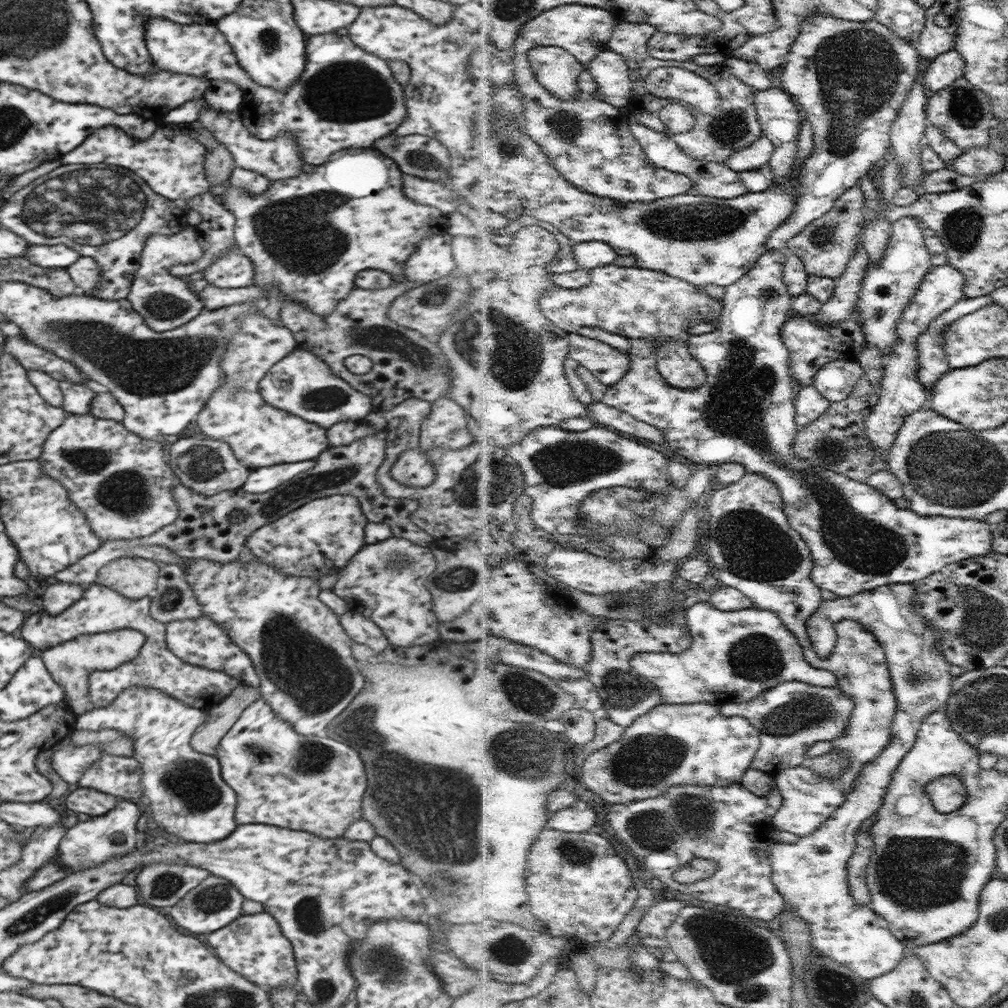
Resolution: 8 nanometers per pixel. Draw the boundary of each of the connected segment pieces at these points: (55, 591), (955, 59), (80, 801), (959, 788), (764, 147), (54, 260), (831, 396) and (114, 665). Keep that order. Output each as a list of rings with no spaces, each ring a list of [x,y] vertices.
[[[58,582],[56,584],[48,585],[44,592],[42,600],[43,612],[49,616],[58,616],[64,613],[64,610],[78,602],[87,586],[72,585],[70,583]]]
[[[952,49],[936,56],[922,74],[922,81],[929,93],[945,89],[965,73],[965,59]]]
[[[79,787],[70,794],[66,794],[65,804],[74,813],[82,812],[91,817],[103,815],[112,810],[116,805],[118,797],[103,793],[94,788]]]
[[[948,774],[946,777],[938,777],[929,781],[928,794],[933,805],[942,814],[958,810],[967,799],[961,778],[955,774]]]
[[[762,136],[760,140],[754,143],[738,154],[730,157],[728,165],[733,170],[742,174],[745,171],[758,169],[773,160],[774,154],[777,152],[777,147],[772,139],[768,136]]]
[[[31,245],[26,249],[23,257],[44,268],[68,269],[81,255],[65,245]]]
[[[840,359],[830,362],[817,374],[814,386],[834,404],[847,400],[866,374],[858,361]]]
[[[119,629],[106,633],[82,635],[42,651],[40,659],[52,678],[65,690],[66,703],[79,718],[94,706],[89,695],[89,677],[94,671],[114,671],[132,661],[140,652],[145,636],[137,631]]]

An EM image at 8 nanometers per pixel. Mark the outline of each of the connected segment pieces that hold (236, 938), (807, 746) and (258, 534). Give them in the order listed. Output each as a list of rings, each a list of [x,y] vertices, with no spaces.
[[[267,912],[243,914],[229,925],[208,933],[204,942],[226,966],[260,987],[274,989],[297,982],[293,946],[282,934],[278,921]]]
[[[788,681],[767,690],[752,701],[728,703],[722,707],[729,717],[748,717],[761,732],[762,746],[754,766],[774,778],[808,760],[810,749],[818,742],[842,739],[850,727],[858,703],[845,690],[831,686],[816,686],[802,681]]]
[[[352,495],[326,496],[318,498],[314,502],[308,502],[290,514],[281,516],[278,520],[261,526],[246,539],[245,545],[255,554],[254,559],[274,566],[280,572],[291,577],[312,577],[318,580],[325,574],[337,574],[348,564],[362,546],[364,546],[365,528],[368,524],[367,518],[362,512],[359,500]]]

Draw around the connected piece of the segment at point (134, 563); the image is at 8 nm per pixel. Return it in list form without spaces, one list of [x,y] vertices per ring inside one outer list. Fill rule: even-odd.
[[[124,556],[99,568],[95,582],[128,599],[140,599],[157,588],[159,567],[150,559]]]

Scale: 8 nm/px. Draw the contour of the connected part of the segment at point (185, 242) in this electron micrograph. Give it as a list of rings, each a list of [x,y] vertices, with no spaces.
[[[190,224],[173,235],[154,234],[148,237],[144,246],[141,263],[135,272],[127,300],[133,309],[143,318],[143,321],[156,332],[174,330],[204,310],[204,304],[195,291],[190,290],[186,282],[180,277],[170,274],[170,268],[177,264],[186,264],[188,261],[202,257],[202,248],[198,244],[198,230]]]

